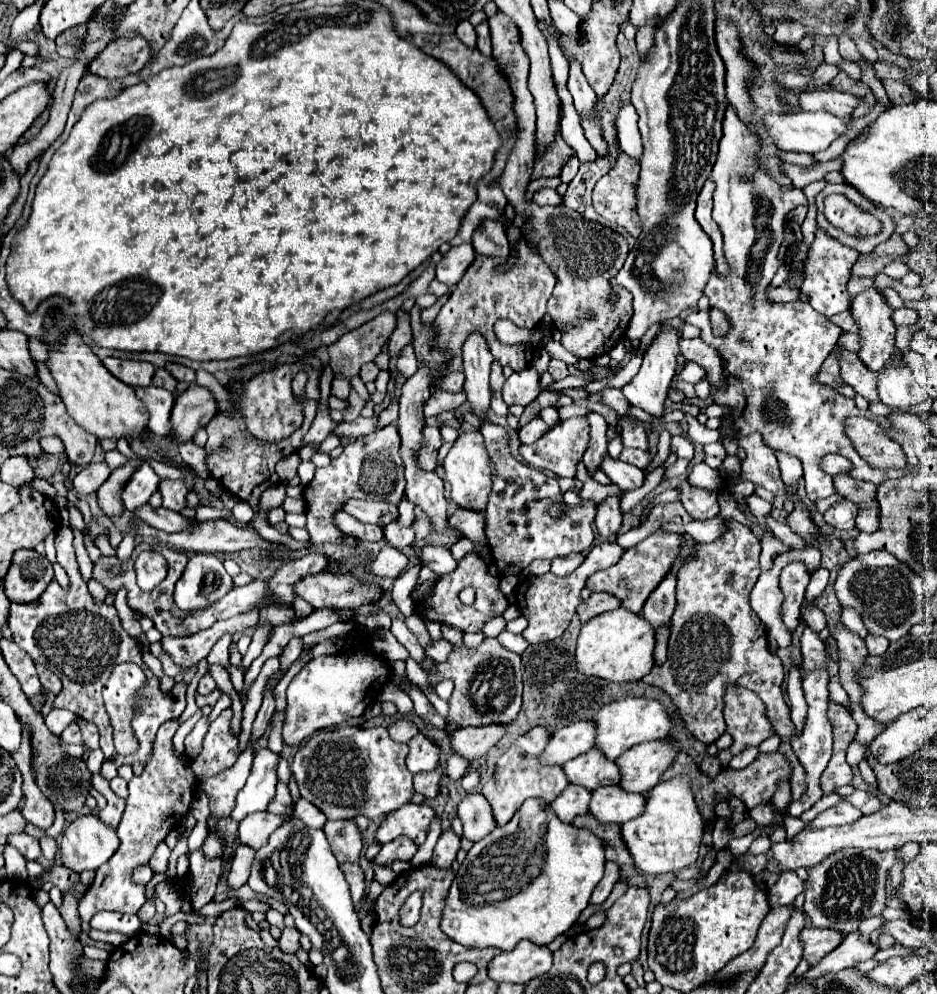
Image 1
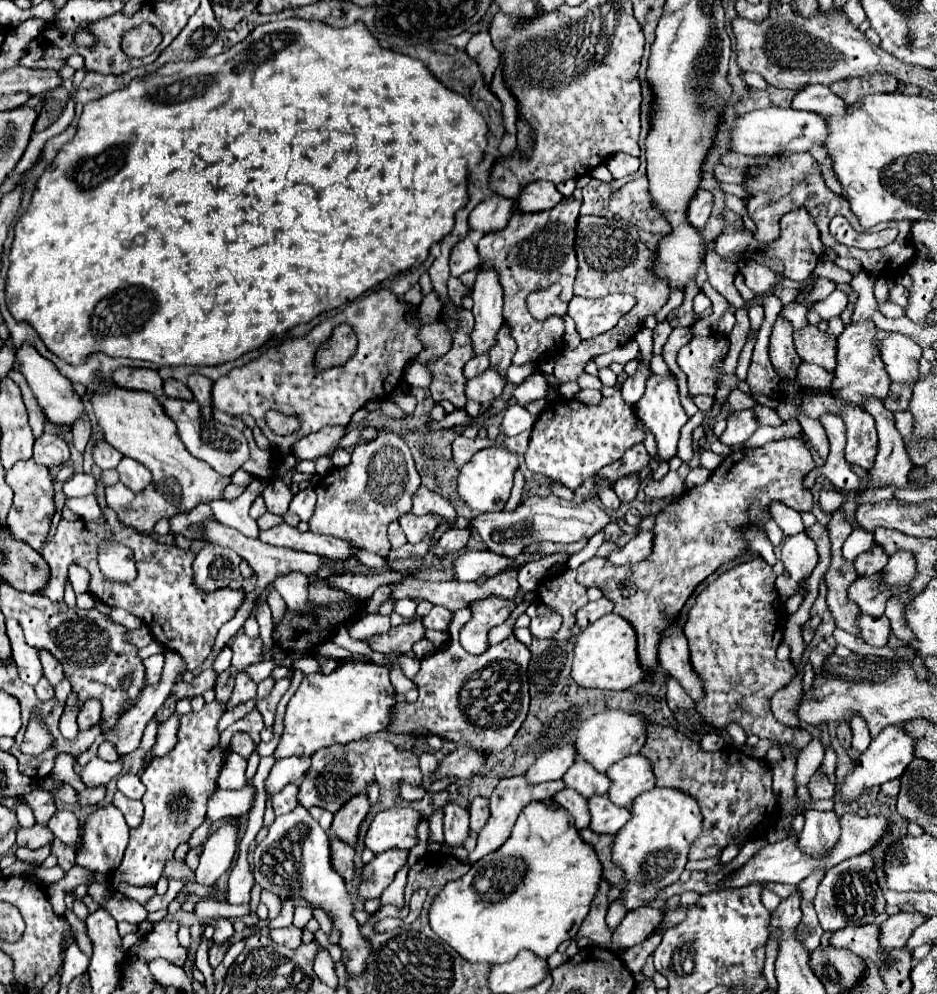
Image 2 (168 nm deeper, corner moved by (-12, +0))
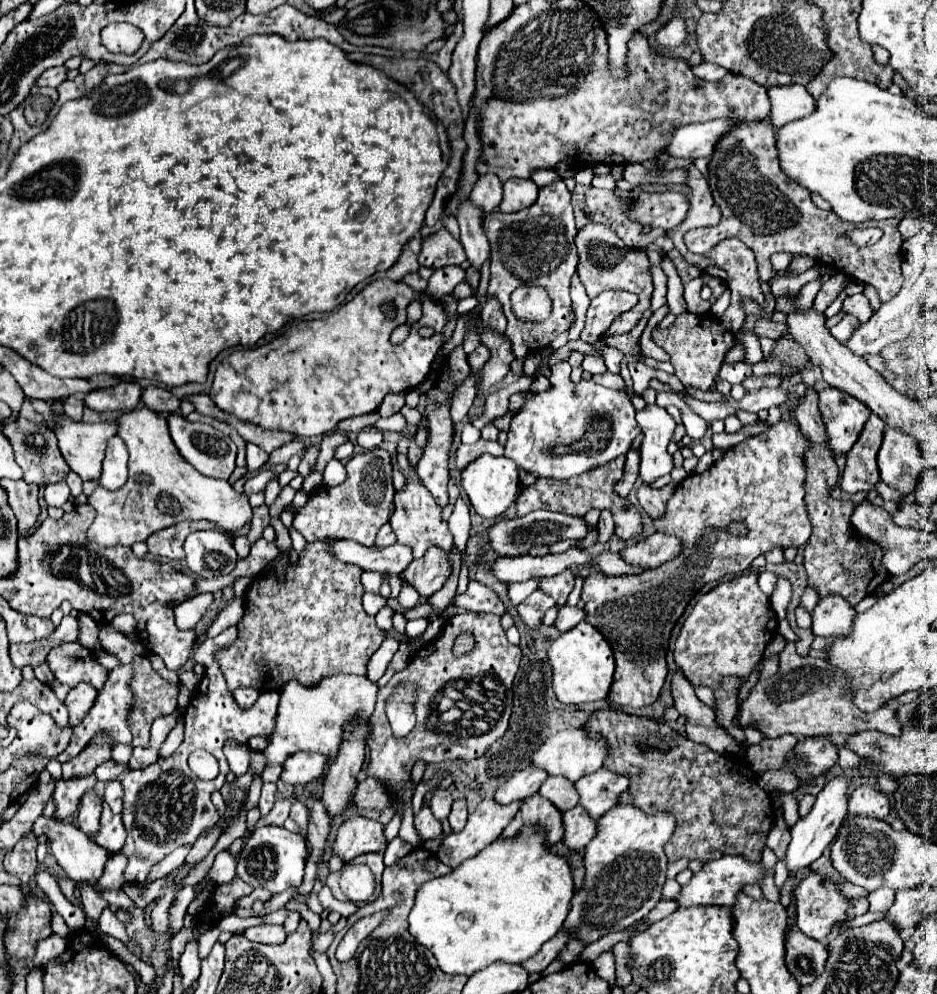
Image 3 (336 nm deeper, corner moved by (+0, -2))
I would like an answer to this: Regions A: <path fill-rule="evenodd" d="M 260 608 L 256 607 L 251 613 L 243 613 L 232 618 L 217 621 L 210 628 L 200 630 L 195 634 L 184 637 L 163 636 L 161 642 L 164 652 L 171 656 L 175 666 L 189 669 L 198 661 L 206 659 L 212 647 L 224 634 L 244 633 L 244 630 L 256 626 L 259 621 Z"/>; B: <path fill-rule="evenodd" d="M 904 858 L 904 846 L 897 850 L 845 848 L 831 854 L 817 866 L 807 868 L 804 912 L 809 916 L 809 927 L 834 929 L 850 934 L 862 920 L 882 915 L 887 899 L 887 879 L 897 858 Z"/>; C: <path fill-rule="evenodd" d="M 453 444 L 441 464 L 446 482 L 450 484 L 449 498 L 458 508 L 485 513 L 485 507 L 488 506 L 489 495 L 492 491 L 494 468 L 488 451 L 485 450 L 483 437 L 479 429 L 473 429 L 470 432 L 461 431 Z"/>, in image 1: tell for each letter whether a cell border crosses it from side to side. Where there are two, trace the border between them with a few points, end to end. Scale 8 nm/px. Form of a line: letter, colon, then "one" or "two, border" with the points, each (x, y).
A: one
B: one
C: one

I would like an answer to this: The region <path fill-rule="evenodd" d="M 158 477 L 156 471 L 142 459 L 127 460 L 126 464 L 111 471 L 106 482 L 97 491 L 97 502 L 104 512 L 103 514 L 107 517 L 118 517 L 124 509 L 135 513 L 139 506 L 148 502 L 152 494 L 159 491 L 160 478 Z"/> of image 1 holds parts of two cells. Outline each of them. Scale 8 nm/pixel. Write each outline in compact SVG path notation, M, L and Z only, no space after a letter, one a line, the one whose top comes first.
M142 459L127 460L126 464L111 471L106 482L100 486L97 491L97 502L105 516L118 517L123 512L125 509L121 497L123 486L128 478L132 477L137 466L143 462Z
M147 463L139 464L131 478L128 478L122 489L122 503L128 512L135 513L143 506L152 494L159 491L160 478Z

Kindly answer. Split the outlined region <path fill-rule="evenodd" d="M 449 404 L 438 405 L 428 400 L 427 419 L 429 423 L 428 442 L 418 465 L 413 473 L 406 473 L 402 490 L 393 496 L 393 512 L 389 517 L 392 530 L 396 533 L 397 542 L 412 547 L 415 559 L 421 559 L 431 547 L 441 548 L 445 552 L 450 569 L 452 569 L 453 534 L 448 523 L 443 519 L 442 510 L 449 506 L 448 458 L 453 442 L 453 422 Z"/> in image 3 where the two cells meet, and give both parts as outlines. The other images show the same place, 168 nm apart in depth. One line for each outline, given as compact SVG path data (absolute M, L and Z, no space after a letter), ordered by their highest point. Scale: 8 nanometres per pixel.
M428 400L427 419L429 423L428 442L414 474L430 491L437 507L441 510L449 506L448 458L453 442L453 422L449 404L438 405Z
M406 473L405 477L404 487L393 496L393 512L389 517L390 526L397 536L397 542L411 546L415 559L424 557L431 547L441 548L452 569L454 538L447 521L443 519L441 508L437 507L432 494L424 487L419 477L414 473Z

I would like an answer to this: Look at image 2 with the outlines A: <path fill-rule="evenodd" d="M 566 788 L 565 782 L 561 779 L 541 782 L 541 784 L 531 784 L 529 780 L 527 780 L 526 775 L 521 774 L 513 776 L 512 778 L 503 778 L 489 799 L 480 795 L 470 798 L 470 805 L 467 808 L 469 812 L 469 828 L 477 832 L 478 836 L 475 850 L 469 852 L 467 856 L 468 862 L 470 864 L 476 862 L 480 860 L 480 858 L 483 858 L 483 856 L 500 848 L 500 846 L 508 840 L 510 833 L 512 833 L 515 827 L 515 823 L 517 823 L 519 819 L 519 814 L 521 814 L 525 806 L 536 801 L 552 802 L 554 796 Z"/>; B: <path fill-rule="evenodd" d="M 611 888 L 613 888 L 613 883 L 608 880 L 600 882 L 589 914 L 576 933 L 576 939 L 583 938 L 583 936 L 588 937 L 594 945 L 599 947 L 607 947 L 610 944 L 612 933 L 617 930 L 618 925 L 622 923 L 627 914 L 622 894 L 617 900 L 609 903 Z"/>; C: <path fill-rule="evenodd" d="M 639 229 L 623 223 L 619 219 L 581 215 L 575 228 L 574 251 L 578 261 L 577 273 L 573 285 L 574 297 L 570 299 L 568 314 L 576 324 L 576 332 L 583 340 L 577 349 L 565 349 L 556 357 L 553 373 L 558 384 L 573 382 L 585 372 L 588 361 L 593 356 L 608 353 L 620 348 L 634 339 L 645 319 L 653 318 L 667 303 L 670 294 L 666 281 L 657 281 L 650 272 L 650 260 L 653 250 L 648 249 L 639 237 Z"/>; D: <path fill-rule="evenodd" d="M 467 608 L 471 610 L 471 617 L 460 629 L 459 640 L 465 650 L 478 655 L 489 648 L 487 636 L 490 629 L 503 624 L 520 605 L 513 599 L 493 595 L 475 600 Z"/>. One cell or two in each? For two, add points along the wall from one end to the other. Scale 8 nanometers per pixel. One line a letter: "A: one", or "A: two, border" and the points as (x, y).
A: two, border (489, 798), (489, 816), (478, 833)
B: two, border (609, 903), (604, 920), (611, 933)
C: two, border (575, 295), (594, 298), (628, 293), (634, 298), (632, 307), (611, 328), (583, 341)
D: one

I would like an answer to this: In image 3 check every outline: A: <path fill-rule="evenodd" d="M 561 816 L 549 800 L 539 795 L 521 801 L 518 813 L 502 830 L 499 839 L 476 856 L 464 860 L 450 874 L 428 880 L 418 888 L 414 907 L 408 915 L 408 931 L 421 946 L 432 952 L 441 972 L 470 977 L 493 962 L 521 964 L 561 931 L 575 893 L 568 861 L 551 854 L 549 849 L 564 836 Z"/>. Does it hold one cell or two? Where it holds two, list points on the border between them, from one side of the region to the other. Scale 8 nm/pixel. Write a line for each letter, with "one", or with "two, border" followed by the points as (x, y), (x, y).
A: two, border (499, 839), (510, 841), (526, 826), (530, 826), (543, 837), (543, 843), (548, 847)

